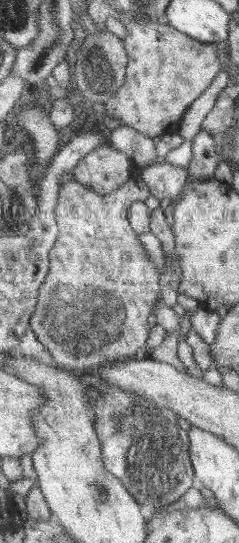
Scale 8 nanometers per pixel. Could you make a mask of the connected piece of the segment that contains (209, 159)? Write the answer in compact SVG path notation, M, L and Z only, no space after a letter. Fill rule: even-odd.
M202 129L193 139L192 158L189 163L190 177L196 179L213 178L221 158L218 141L209 131Z

